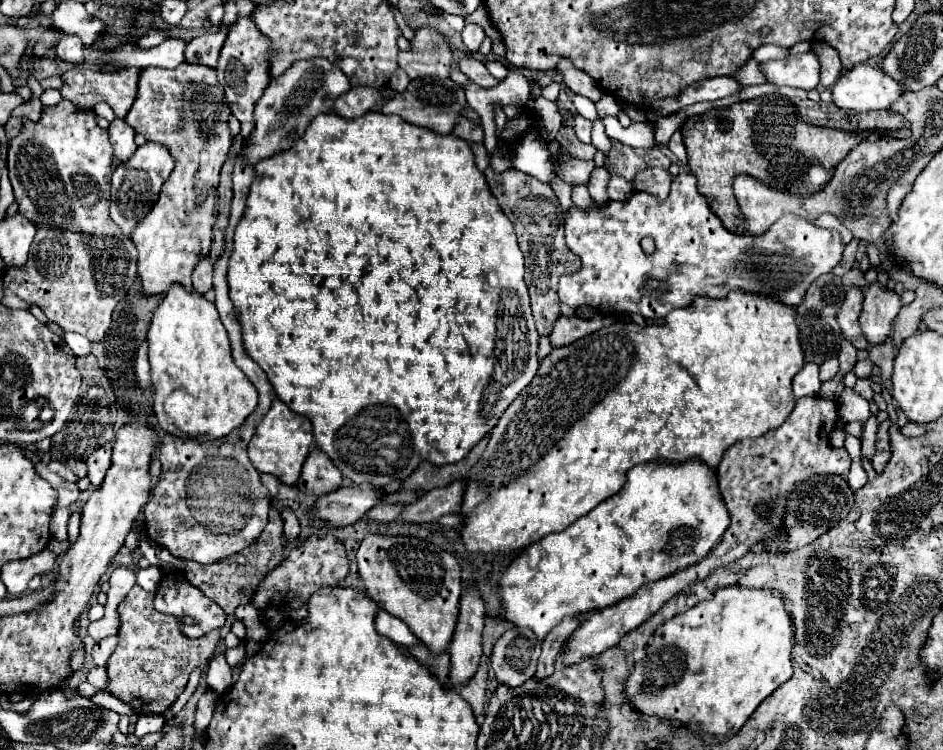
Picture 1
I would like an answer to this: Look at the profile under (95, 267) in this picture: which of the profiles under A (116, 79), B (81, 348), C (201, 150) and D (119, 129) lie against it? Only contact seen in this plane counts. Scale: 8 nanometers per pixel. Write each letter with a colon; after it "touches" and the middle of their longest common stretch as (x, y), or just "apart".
A: touches (76, 104)
B: touches (80, 334)
C: touches (136, 254)
D: touches (111, 145)

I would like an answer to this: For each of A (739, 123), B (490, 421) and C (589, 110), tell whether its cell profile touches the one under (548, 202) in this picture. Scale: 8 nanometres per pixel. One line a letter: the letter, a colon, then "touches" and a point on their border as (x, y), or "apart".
A: apart
B: touches (518, 247)
C: apart

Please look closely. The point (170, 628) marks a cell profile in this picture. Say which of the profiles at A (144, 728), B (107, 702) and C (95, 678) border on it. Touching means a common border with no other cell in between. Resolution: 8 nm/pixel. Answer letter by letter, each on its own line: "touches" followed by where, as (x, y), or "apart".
A: touches (151, 714)
B: touches (121, 699)
C: touches (107, 678)

